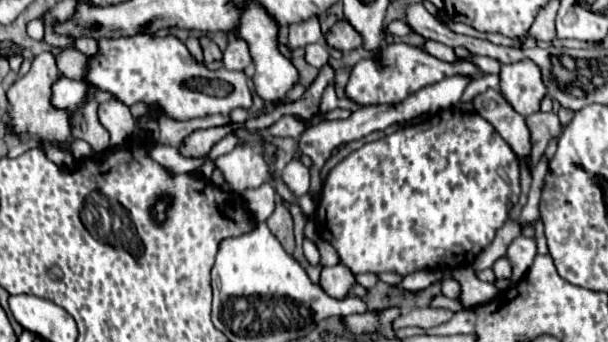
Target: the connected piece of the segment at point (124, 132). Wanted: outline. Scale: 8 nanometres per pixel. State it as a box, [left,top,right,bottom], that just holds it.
[99,101,135,149]

